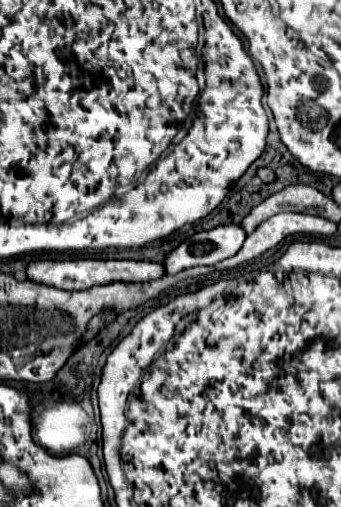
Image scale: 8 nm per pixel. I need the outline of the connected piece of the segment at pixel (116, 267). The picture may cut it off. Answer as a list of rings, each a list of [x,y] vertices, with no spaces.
[[[38,260],[30,262],[26,270],[28,278],[38,284],[50,284],[60,290],[86,290],[98,284],[112,284],[112,282],[150,282],[162,278],[164,268],[160,262],[138,262],[138,260]]]

